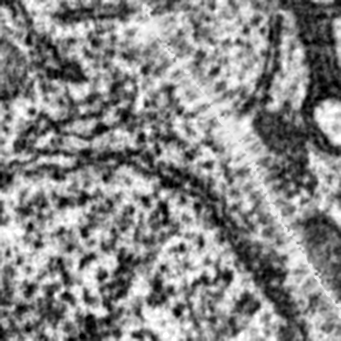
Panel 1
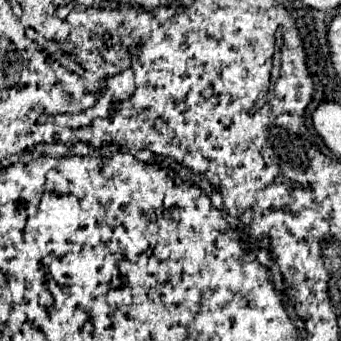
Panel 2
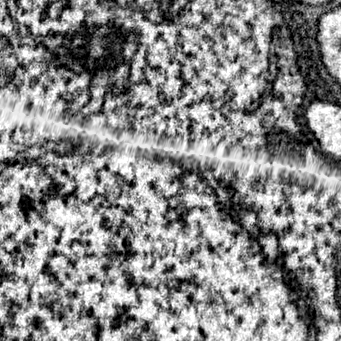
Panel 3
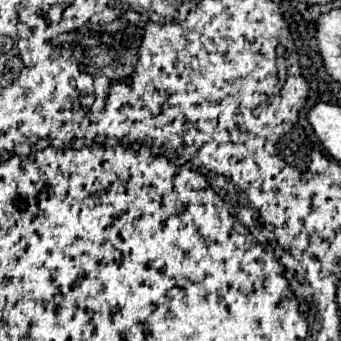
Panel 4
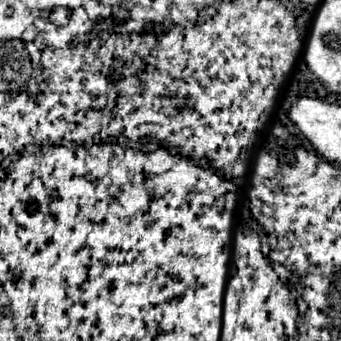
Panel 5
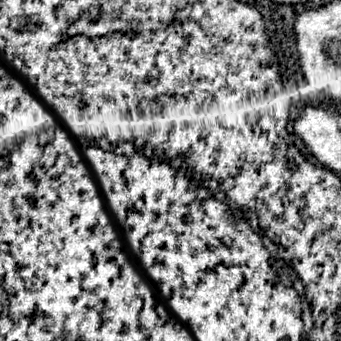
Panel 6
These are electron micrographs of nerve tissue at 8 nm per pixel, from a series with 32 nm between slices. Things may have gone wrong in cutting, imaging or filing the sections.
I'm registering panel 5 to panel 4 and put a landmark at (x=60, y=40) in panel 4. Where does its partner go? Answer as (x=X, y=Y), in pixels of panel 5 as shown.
(x=71, y=43)

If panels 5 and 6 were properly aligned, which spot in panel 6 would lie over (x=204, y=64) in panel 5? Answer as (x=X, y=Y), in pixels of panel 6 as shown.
(x=171, y=67)

